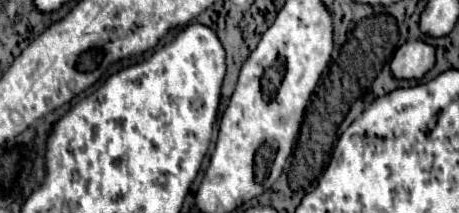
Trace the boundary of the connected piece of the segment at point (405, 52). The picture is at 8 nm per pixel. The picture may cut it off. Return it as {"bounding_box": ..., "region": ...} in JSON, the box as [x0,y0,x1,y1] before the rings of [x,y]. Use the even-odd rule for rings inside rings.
{"bounding_box":[389,41,435,79],"region":[[[407,41],[395,51],[389,65],[395,79],[421,79],[435,65],[435,49],[423,41]]]}

